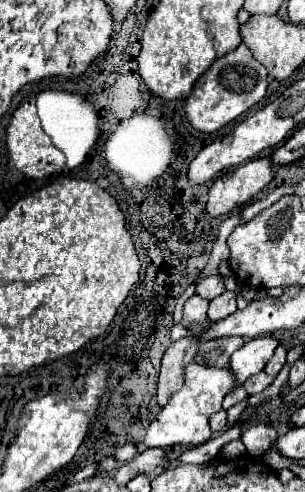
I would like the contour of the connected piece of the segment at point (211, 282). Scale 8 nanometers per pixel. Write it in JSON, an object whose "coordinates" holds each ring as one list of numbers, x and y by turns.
{"coordinates":[[212,276,212,278,206,278,202,280,198,286,196,286,196,294,202,296,202,298,208,298,208,300,214,300,216,296,220,296,224,292,224,282,222,278,218,276]]}

